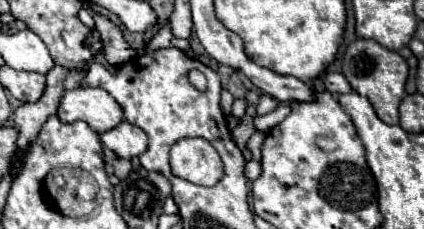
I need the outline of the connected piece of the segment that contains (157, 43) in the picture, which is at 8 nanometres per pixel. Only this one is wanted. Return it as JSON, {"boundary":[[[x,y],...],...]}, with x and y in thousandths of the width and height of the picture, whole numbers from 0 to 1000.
{"boundary":[[[392,83],[387,92],[387,109],[363,144],[363,162],[344,188],[344,205],[340,214],[330,214],[325,223],[325,240],[340,240],[340,231],[358,231],[358,223],[368,223],[368,214],[377,214],[377,205],[420,205],[420,214],[443,214],[448,197],[443,197],[443,179],[439,170],[415,170],[410,153],[406,153],[406,127],[401,127],[401,92]]]}

